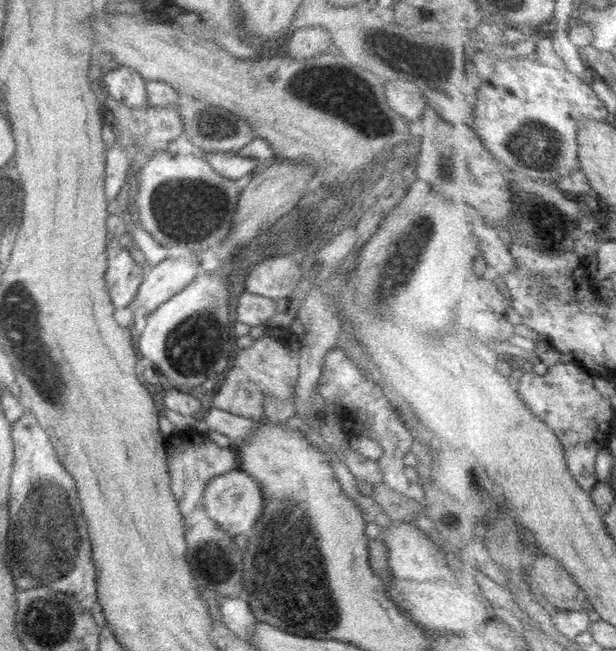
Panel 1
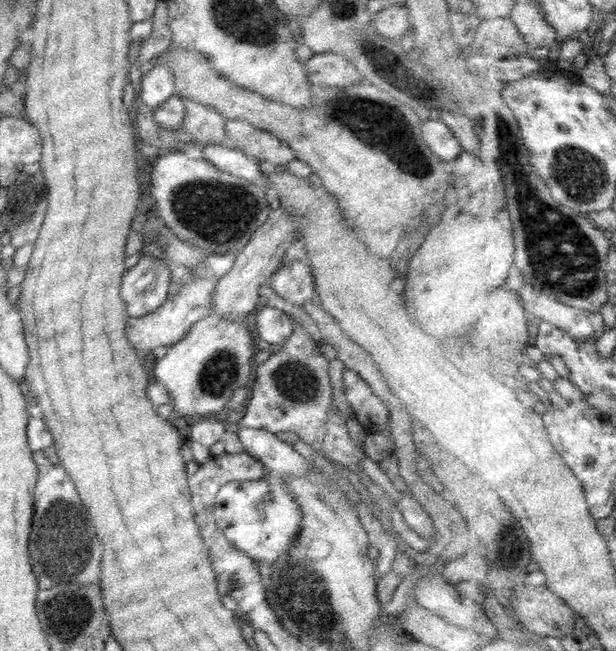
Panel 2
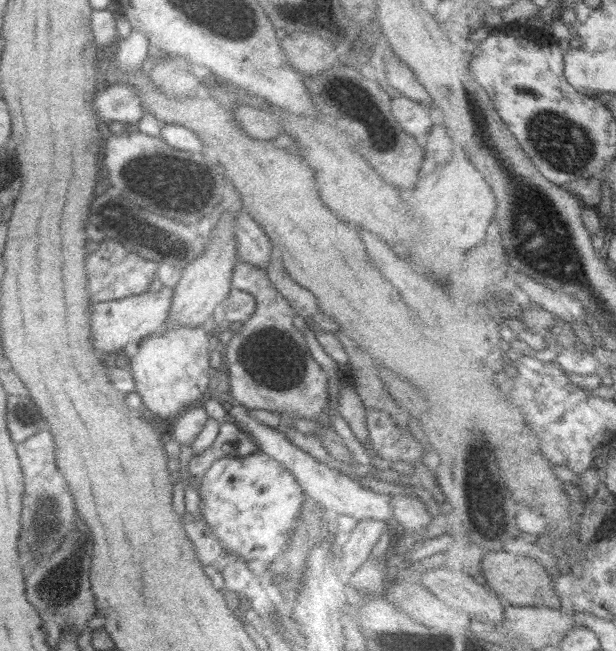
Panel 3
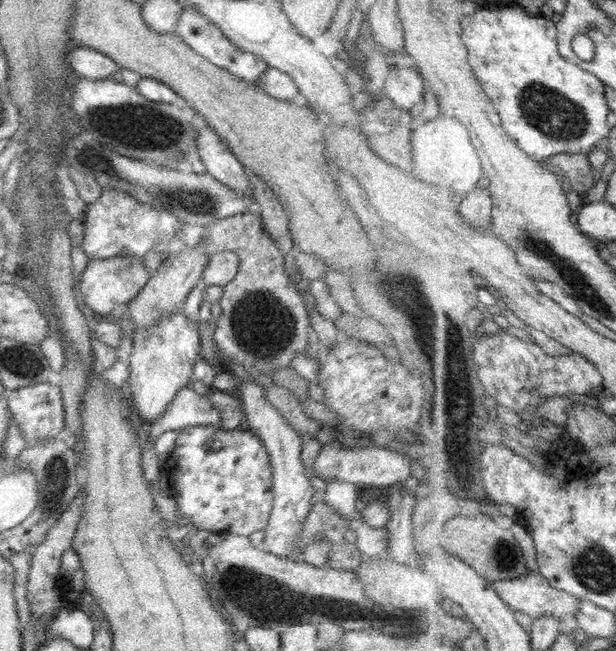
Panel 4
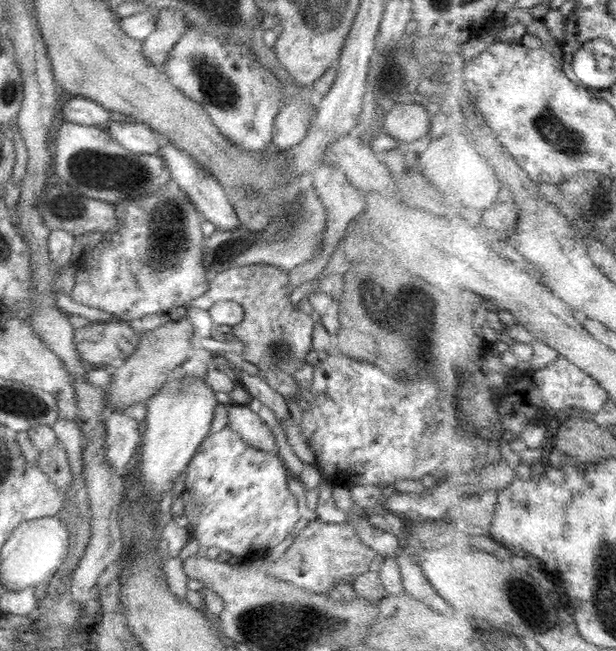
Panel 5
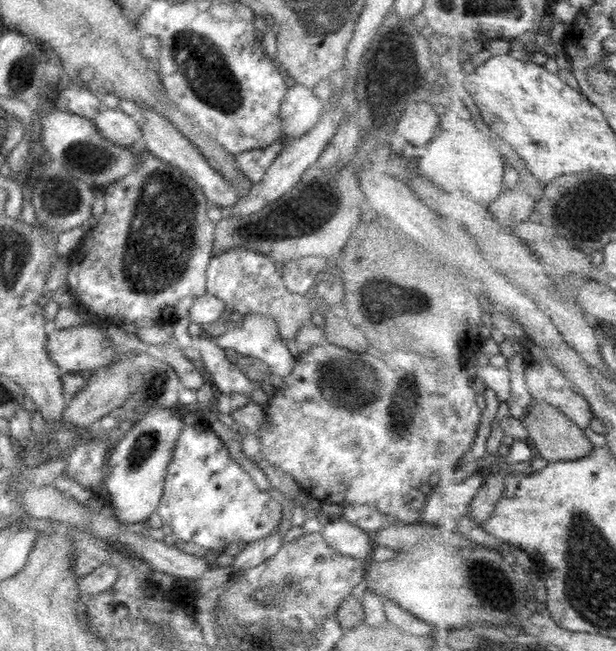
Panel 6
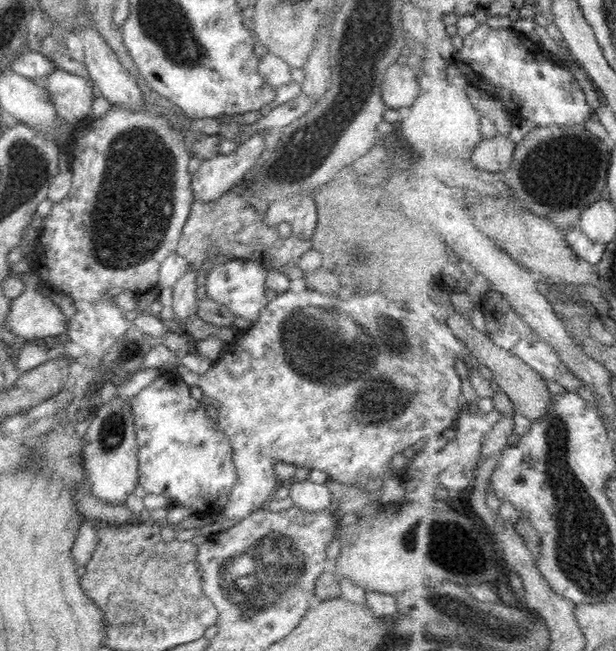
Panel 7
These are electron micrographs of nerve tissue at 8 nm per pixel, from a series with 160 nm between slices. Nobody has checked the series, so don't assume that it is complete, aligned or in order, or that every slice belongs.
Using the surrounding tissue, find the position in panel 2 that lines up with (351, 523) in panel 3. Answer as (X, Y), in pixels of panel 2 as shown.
(366, 548)

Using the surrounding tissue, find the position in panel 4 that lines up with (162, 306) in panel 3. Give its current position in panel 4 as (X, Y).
(161, 261)

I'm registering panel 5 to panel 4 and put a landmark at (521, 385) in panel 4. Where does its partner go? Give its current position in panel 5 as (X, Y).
(539, 418)

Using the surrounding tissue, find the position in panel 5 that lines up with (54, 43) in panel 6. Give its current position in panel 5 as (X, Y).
(47, 49)

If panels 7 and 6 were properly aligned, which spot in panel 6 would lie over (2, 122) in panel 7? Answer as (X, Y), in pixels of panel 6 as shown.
(31, 152)

